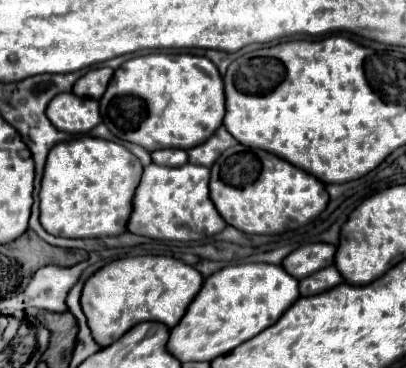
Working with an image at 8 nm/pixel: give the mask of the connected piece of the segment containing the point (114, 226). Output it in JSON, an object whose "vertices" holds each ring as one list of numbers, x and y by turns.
{"vertices":[[90,135,62,141,48,153,40,189,40,223,48,233,70,239,120,235,128,227,140,177,140,161,120,143]]}

